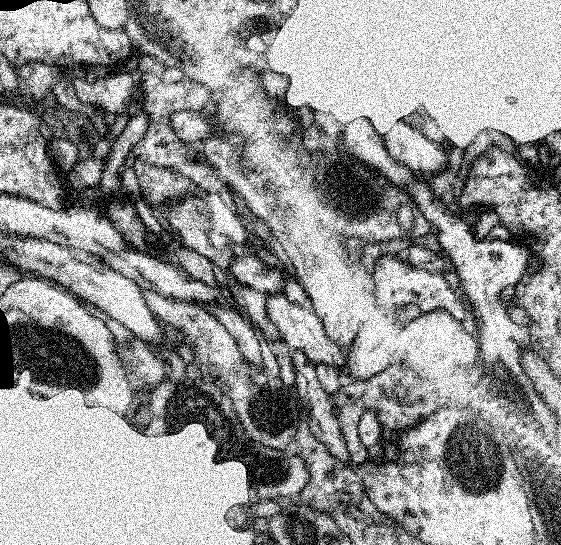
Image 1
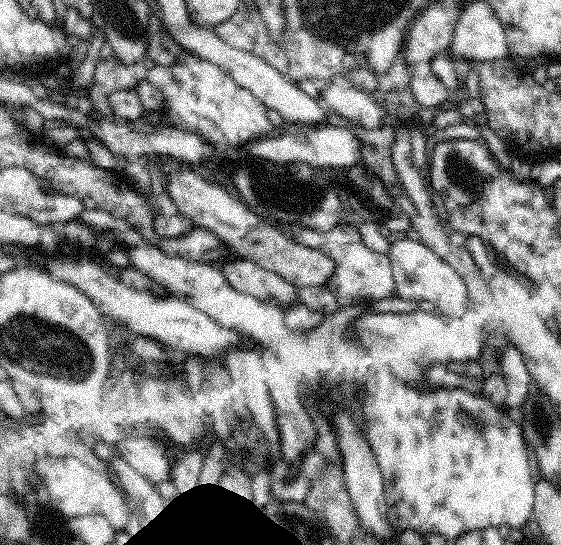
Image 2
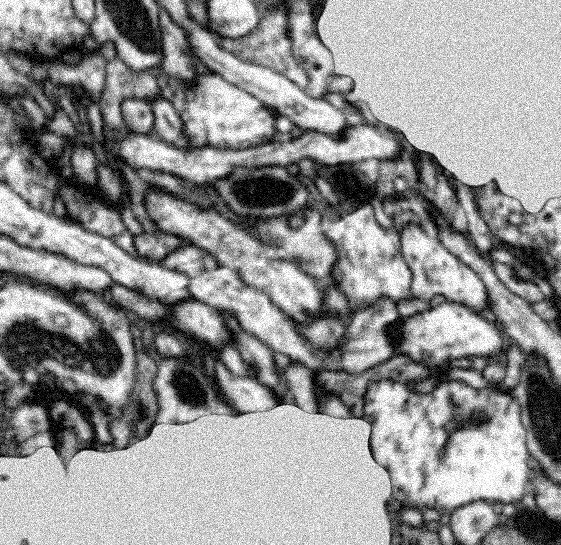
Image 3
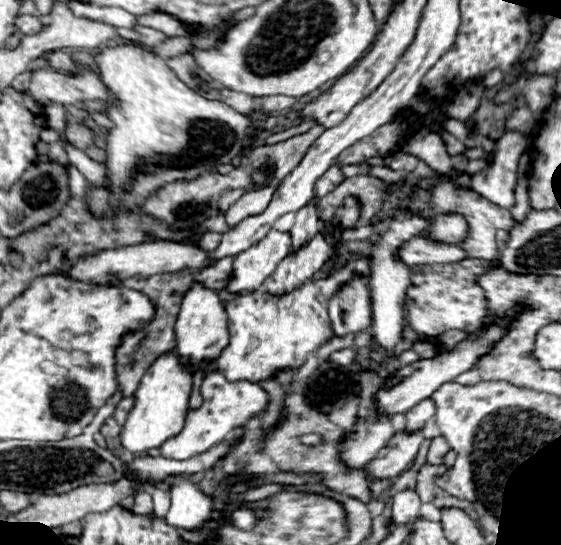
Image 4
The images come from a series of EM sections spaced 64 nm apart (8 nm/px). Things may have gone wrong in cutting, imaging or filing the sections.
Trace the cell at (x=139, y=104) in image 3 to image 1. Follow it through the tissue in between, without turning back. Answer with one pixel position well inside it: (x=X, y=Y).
(x=189, y=126)

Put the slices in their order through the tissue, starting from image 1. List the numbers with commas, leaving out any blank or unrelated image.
1, 4, 3, 2

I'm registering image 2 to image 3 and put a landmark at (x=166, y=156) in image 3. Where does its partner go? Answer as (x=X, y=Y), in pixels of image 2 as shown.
(x=162, y=141)

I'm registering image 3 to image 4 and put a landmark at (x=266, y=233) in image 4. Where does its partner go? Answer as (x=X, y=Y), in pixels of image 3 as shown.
(x=259, y=295)

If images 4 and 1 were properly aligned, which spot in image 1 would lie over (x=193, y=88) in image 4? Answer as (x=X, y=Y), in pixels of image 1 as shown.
(x=141, y=428)

